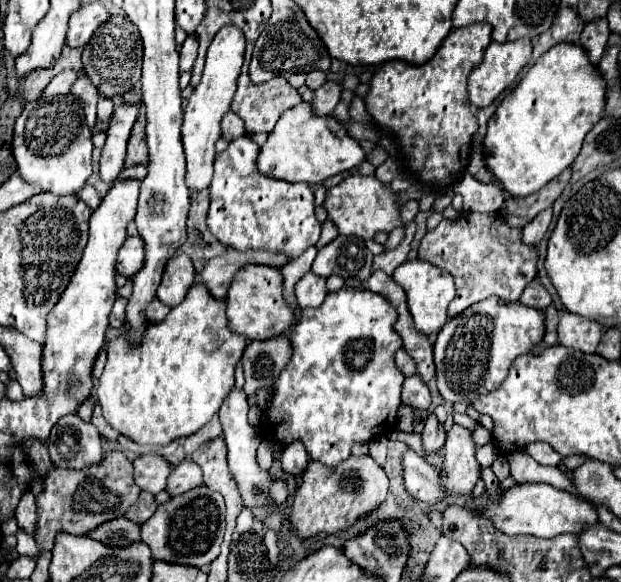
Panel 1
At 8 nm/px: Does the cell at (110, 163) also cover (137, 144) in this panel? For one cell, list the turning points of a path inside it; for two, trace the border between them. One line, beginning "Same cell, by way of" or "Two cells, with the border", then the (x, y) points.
Two cells, with the border (124, 168), (128, 140), (130, 139), (131, 131), (133, 130), (133, 125), (135, 125), (135, 121), (139, 118), (140, 112), (143, 111)

